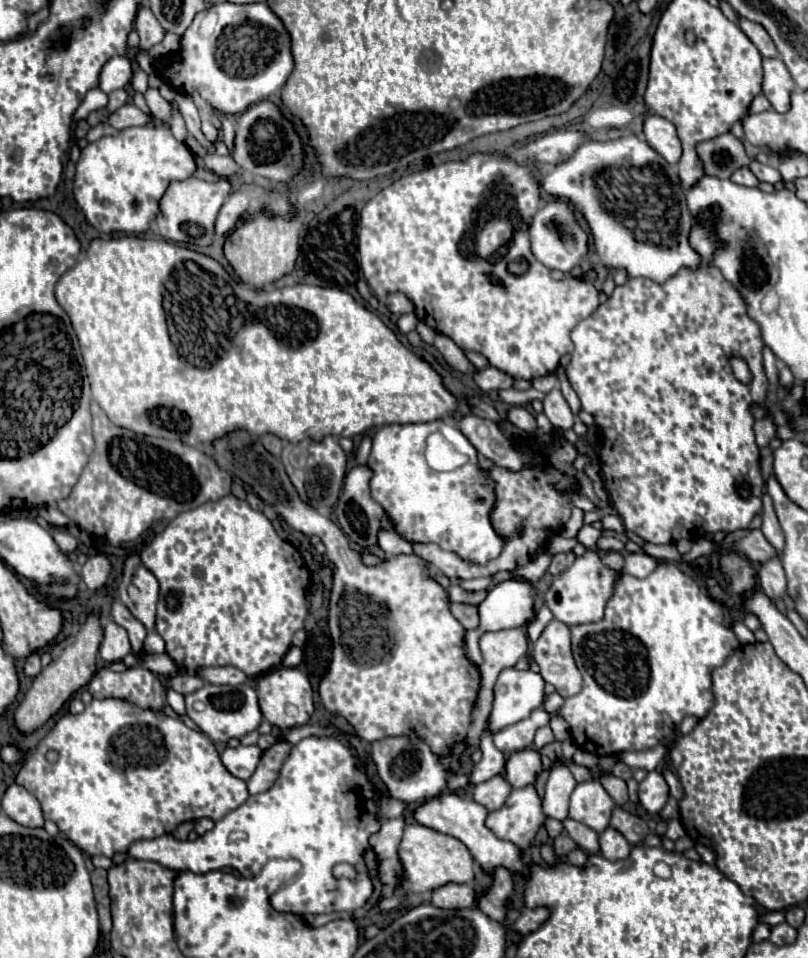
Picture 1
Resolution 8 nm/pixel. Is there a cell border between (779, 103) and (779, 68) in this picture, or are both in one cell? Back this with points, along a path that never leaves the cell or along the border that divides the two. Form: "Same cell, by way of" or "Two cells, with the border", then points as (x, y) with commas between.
Same cell, by way of (783, 79)

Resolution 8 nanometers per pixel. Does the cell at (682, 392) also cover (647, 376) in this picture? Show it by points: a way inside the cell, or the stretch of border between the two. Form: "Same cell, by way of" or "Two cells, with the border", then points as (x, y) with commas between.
Same cell, by way of (673, 395), (649, 376)

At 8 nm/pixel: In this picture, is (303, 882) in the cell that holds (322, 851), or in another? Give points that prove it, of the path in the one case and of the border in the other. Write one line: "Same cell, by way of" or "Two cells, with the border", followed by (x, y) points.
Same cell, by way of (310, 875)

